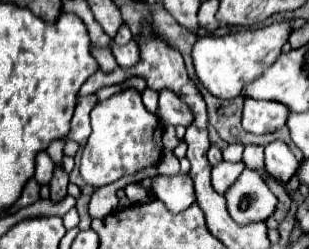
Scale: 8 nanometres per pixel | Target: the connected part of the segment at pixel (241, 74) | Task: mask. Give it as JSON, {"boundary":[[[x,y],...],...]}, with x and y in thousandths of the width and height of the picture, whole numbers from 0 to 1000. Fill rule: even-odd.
{"boundary":[[[935,84],[922,92],[883,92],[871,108],[845,116],[799,116],[741,133],[722,149],[644,149],[618,229],[631,261],[631,301],[644,333],[696,390],[709,398],[754,398],[780,373],[780,357],[832,317],[909,213],[909,189],[935,157]]]}

